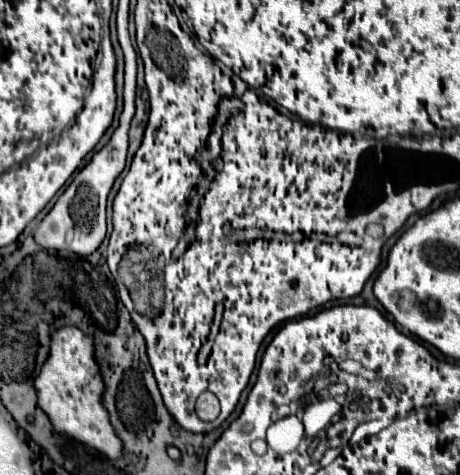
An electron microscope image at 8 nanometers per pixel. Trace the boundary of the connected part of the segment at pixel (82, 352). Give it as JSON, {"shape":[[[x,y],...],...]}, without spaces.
{"shape":[[[60,327],[50,335],[50,353],[40,373],[32,379],[38,395],[38,405],[46,411],[54,431],[70,441],[78,441],[108,459],[122,459],[124,443],[118,439],[110,415],[104,405],[104,379],[94,357],[94,337],[82,333],[78,327]]]}

